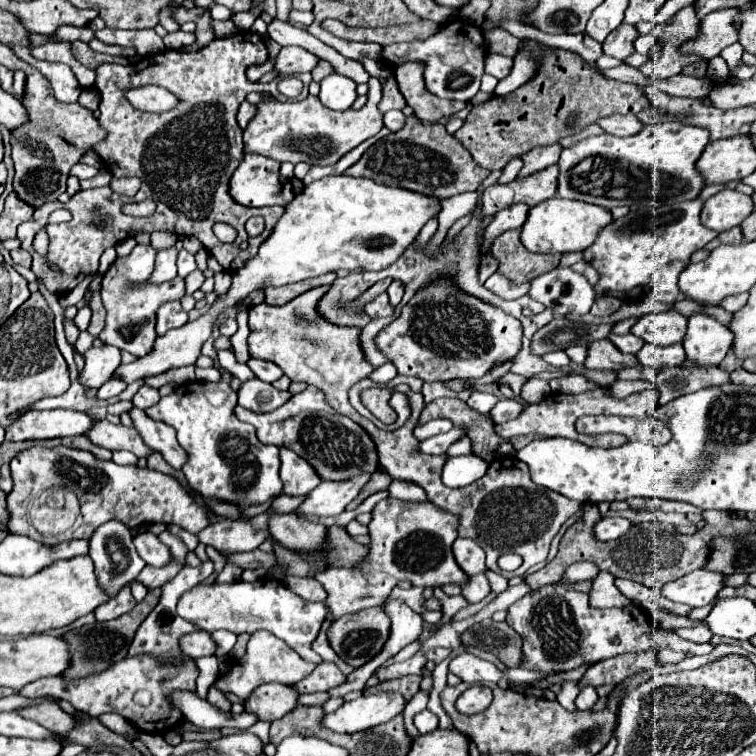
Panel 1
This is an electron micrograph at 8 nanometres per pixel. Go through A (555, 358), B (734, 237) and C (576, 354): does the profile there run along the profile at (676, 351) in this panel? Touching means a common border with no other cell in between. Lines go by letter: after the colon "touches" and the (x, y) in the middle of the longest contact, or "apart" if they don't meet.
A: apart
B: apart
C: apart

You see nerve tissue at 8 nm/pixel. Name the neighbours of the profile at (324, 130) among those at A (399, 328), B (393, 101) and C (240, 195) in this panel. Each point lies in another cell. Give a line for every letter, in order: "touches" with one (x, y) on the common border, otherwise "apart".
A: apart
B: touches (380, 99)
C: touches (263, 156)

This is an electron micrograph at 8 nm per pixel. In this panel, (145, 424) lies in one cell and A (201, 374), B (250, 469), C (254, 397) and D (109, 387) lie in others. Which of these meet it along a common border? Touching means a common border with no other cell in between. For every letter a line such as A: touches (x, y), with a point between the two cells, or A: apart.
A: apart
B: touches (174, 432)
C: apart
D: apart

